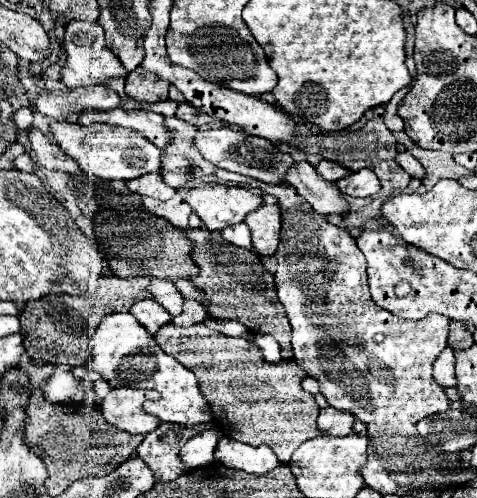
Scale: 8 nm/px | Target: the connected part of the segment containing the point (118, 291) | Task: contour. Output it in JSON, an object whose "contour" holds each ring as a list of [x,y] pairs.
{"contour":[[[102,276],[98,282],[96,292],[92,294],[48,294],[38,300],[30,300],[22,314],[20,324],[24,332],[24,348],[28,356],[36,364],[68,364],[68,366],[84,366],[88,364],[88,356],[92,352],[90,340],[96,326],[102,322],[104,316],[114,313],[129,312],[131,306],[150,298],[148,294],[150,278],[116,278],[116,276]]]}

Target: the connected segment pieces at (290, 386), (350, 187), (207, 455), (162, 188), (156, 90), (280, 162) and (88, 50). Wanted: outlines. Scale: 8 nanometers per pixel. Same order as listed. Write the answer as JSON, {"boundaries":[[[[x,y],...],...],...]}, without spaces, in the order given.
{"boundaries":[[[[164,324],[156,332],[154,340],[166,354],[174,356],[196,374],[200,392],[224,436],[252,446],[268,444],[274,448],[282,464],[288,464],[292,452],[302,442],[320,436],[320,430],[316,430],[320,408],[314,396],[302,390],[300,382],[306,372],[292,360],[268,364],[254,342],[218,334],[204,324],[196,324],[192,328]]],[[[366,168],[358,172],[348,172],[348,176],[340,178],[336,186],[346,196],[376,196],[380,192],[380,180],[374,172]]],[[[216,428],[194,436],[180,450],[180,460],[184,462],[184,466],[188,470],[204,468],[204,466],[212,464],[212,460],[214,460],[214,448],[216,448],[218,440],[220,440],[220,436],[218,436]]],[[[150,172],[150,174],[144,174],[136,180],[128,180],[128,190],[130,192],[138,192],[142,196],[152,196],[152,198],[158,198],[158,200],[168,200],[176,194],[176,188],[170,188],[162,174],[160,172]]],[[[136,68],[126,76],[126,96],[144,102],[160,102],[168,100],[168,82],[152,72],[144,72],[144,68]]],[[[218,128],[218,130],[200,130],[196,134],[196,148],[200,154],[212,162],[218,168],[232,170],[268,184],[286,184],[286,172],[292,168],[294,160],[290,154],[280,152],[276,148],[270,148],[270,142],[264,138],[254,136],[242,136],[230,128]]],[[[72,20],[66,26],[66,36],[64,36],[64,50],[66,50],[66,64],[60,70],[60,80],[68,88],[78,88],[78,86],[94,86],[94,84],[104,84],[108,78],[114,76],[126,76],[124,66],[112,50],[104,44],[104,30],[100,28],[98,22],[86,22],[86,20]]]]}

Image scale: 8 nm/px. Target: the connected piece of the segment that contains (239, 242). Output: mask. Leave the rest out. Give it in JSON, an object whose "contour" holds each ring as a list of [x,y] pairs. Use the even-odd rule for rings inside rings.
{"contour":[[[242,222],[242,224],[234,224],[232,228],[224,228],[224,230],[222,230],[222,236],[224,236],[226,242],[230,242],[230,244],[234,244],[234,246],[252,250],[250,228],[248,228],[244,222]]]}

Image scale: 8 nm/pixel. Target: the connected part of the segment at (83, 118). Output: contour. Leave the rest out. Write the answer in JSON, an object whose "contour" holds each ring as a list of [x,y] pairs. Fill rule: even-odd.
{"contour":[[[122,106],[102,112],[102,110],[86,110],[80,114],[78,118],[84,124],[94,124],[94,122],[104,122],[104,124],[112,124],[112,126],[124,126],[124,128],[132,128],[142,132],[148,140],[152,140],[152,144],[156,144],[158,148],[166,148],[170,142],[170,130],[164,126],[164,116],[156,114],[156,112],[146,112],[146,110],[134,110],[134,112],[126,112],[122,110]]]}

